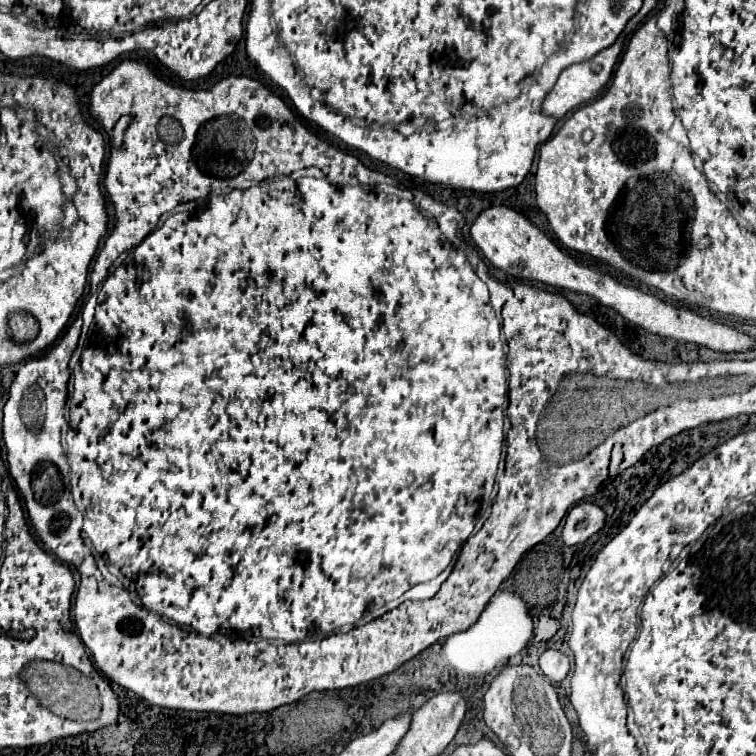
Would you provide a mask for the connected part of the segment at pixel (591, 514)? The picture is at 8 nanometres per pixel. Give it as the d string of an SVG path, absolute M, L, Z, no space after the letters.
M584 502L578 504L570 510L564 530L562 530L562 540L566 546L574 546L580 542L586 542L590 536L594 536L606 522L606 514L602 508Z

